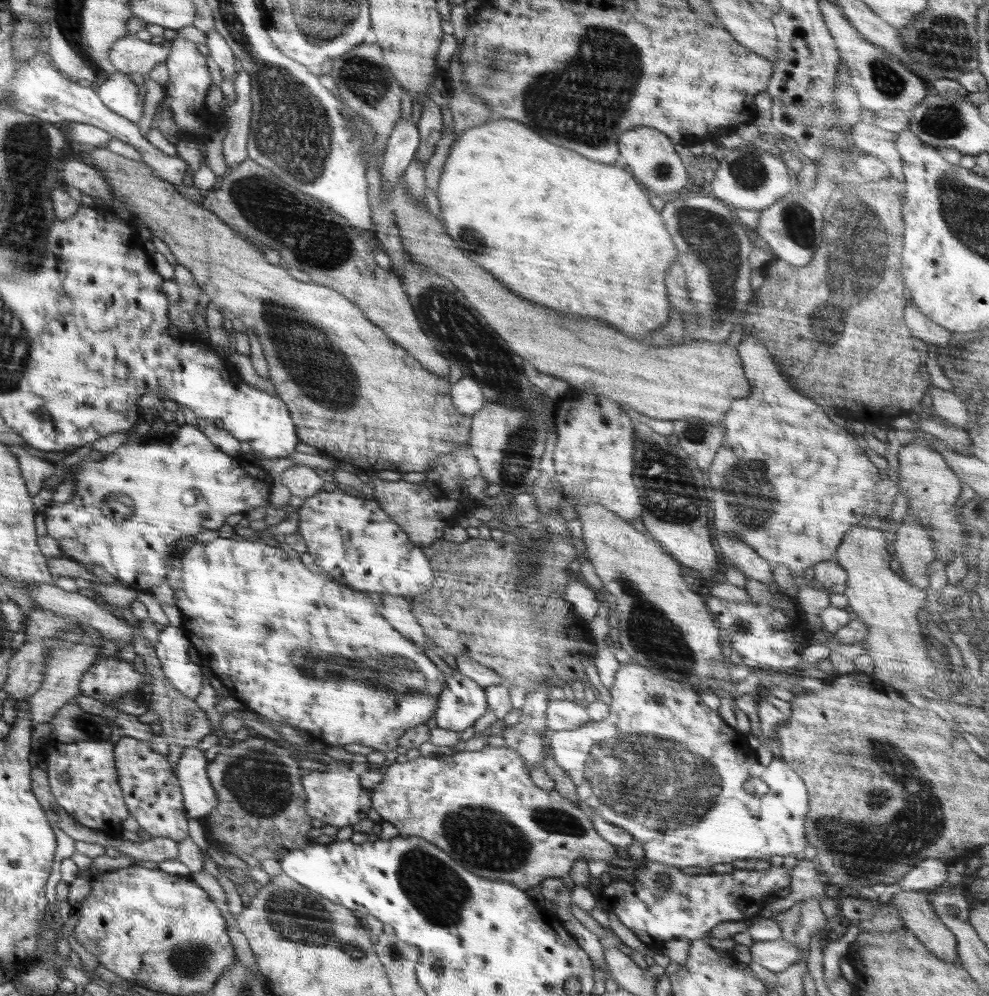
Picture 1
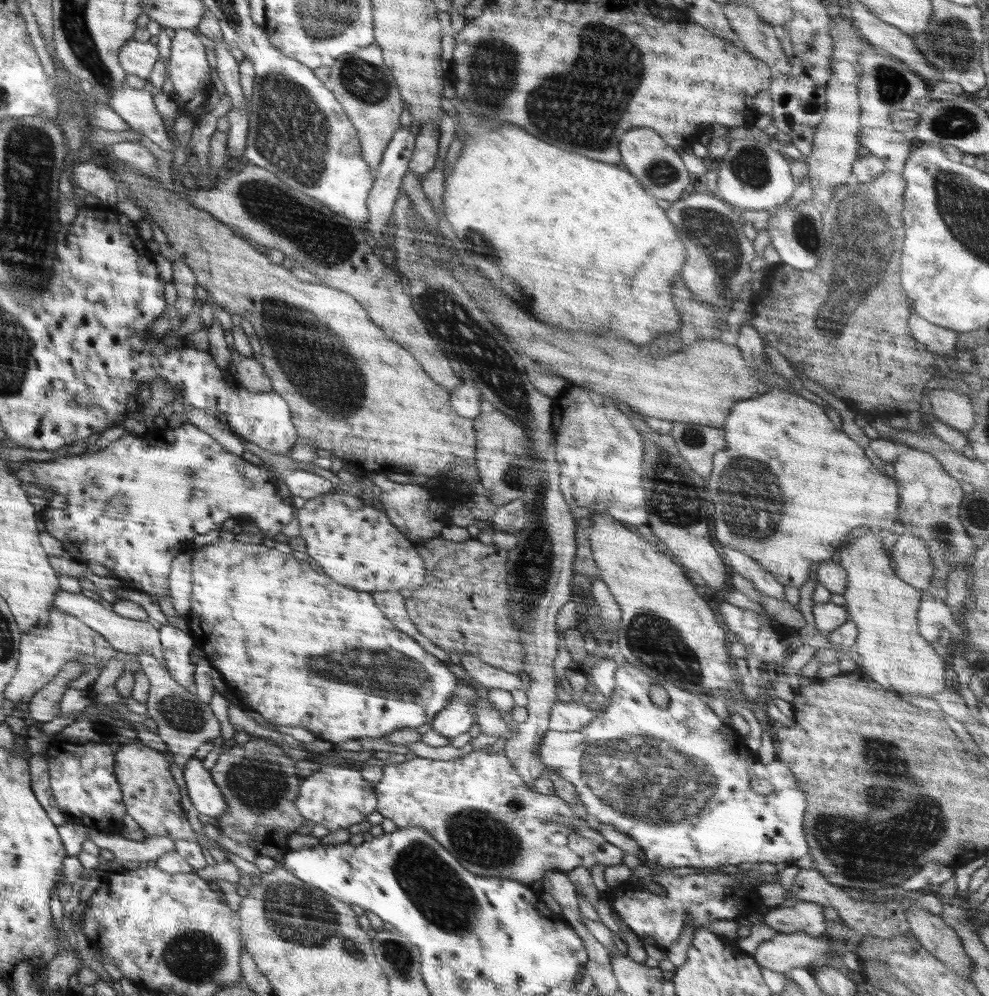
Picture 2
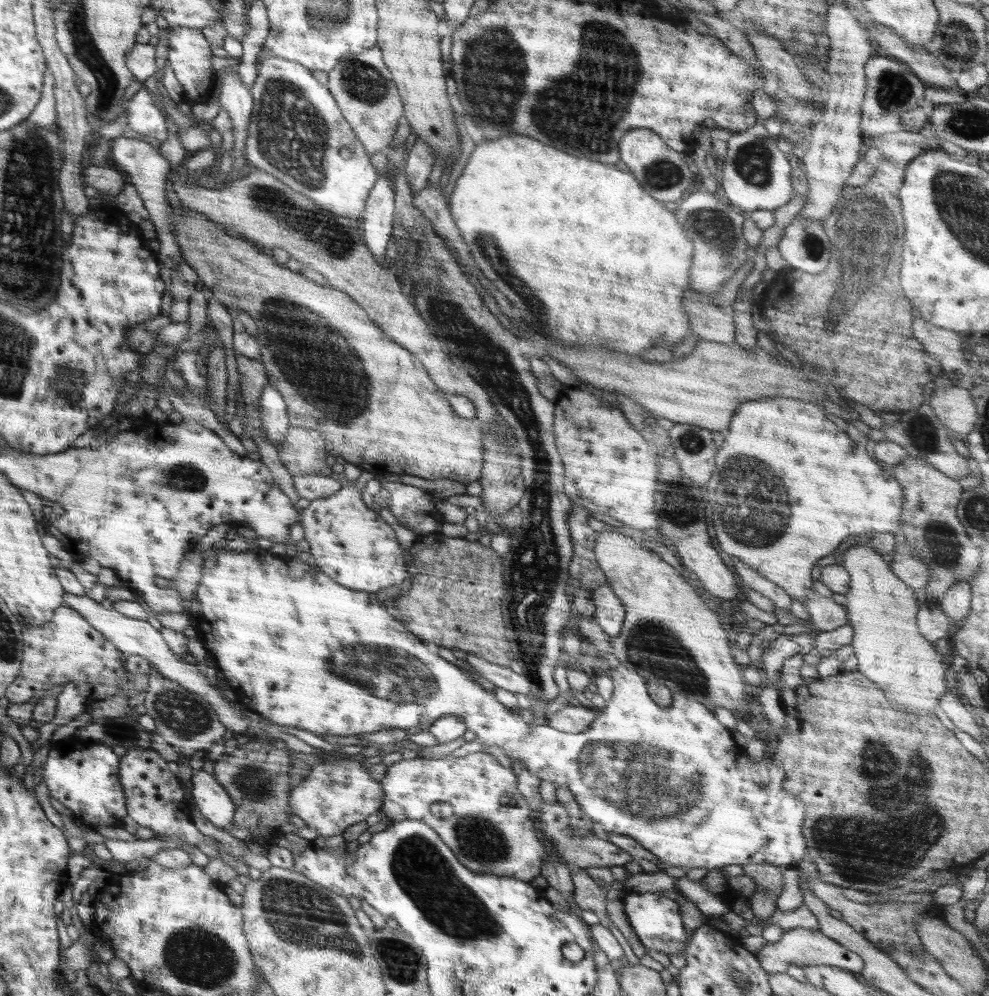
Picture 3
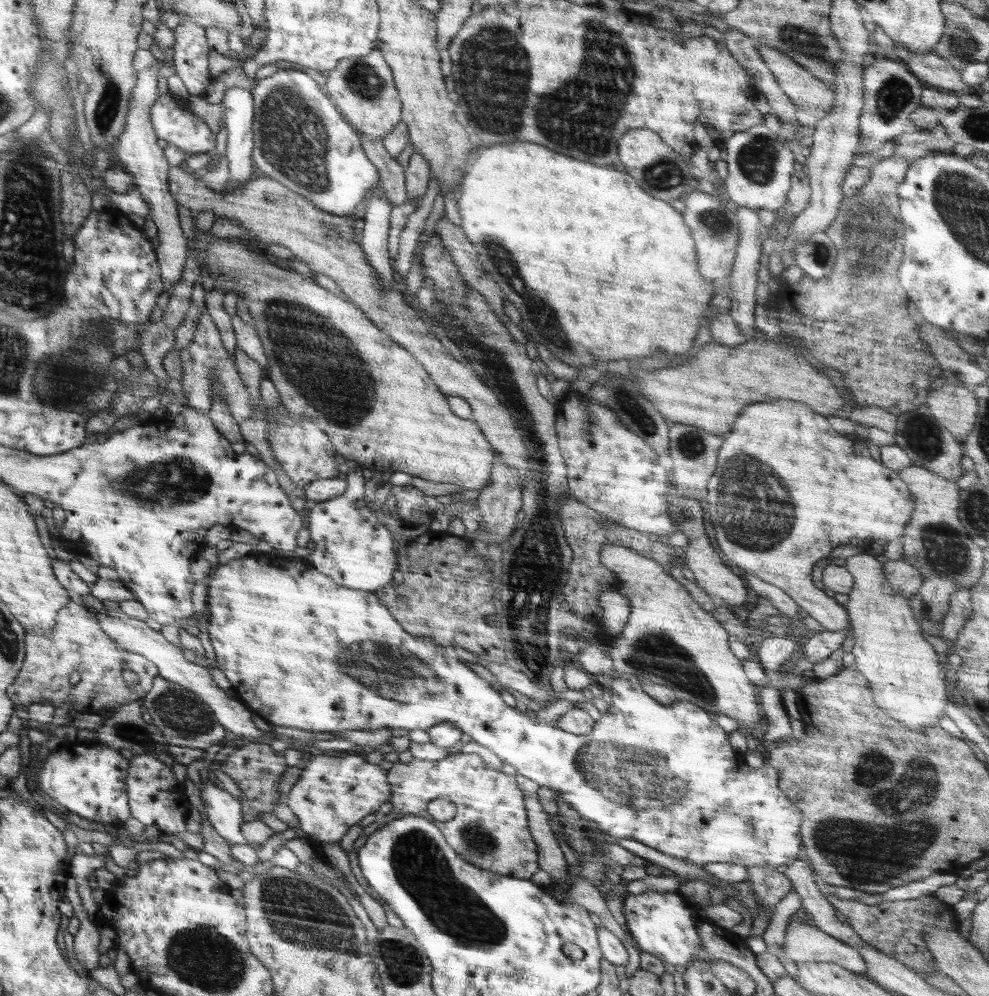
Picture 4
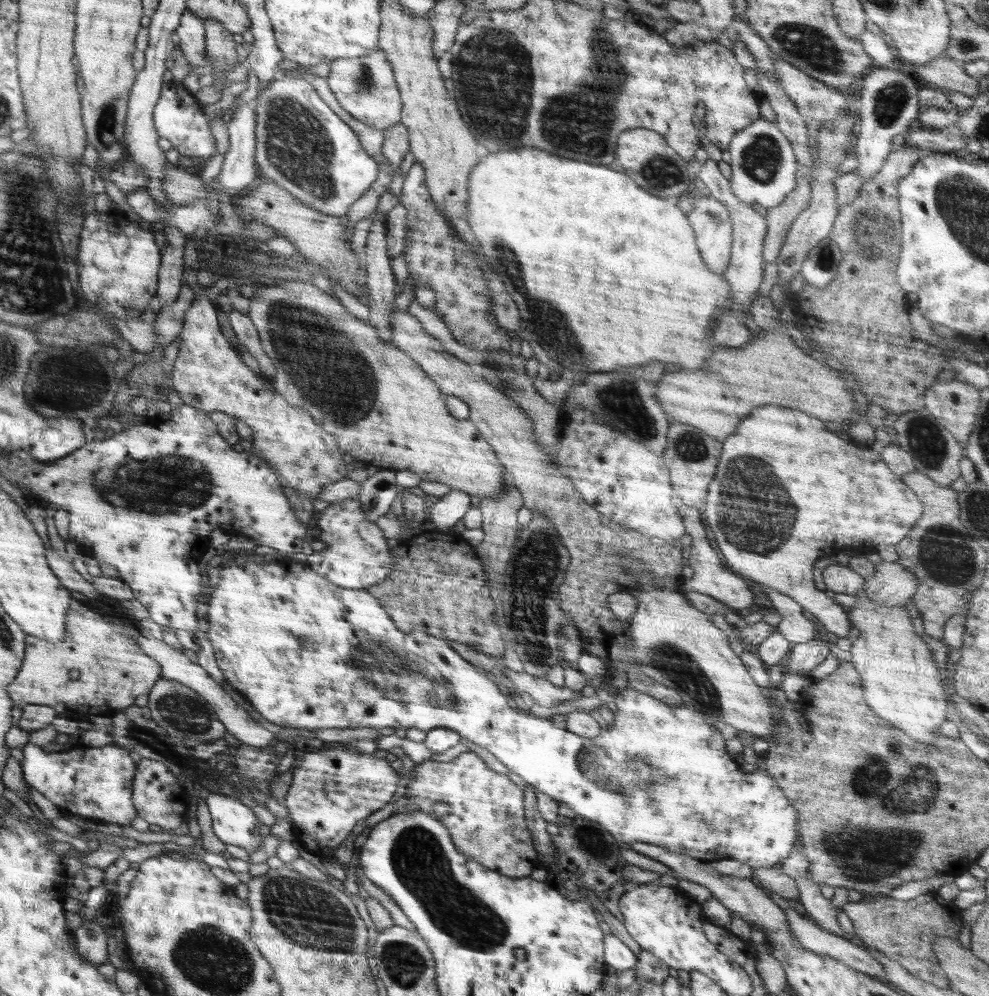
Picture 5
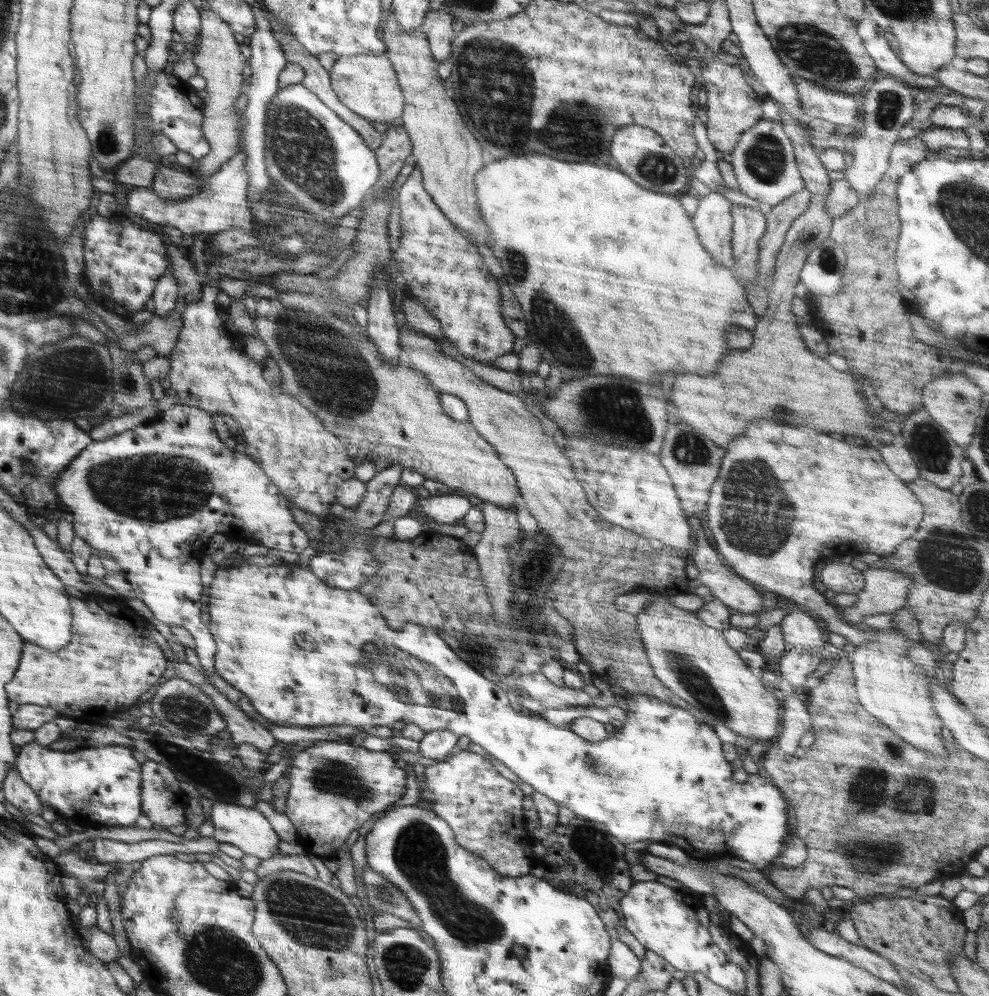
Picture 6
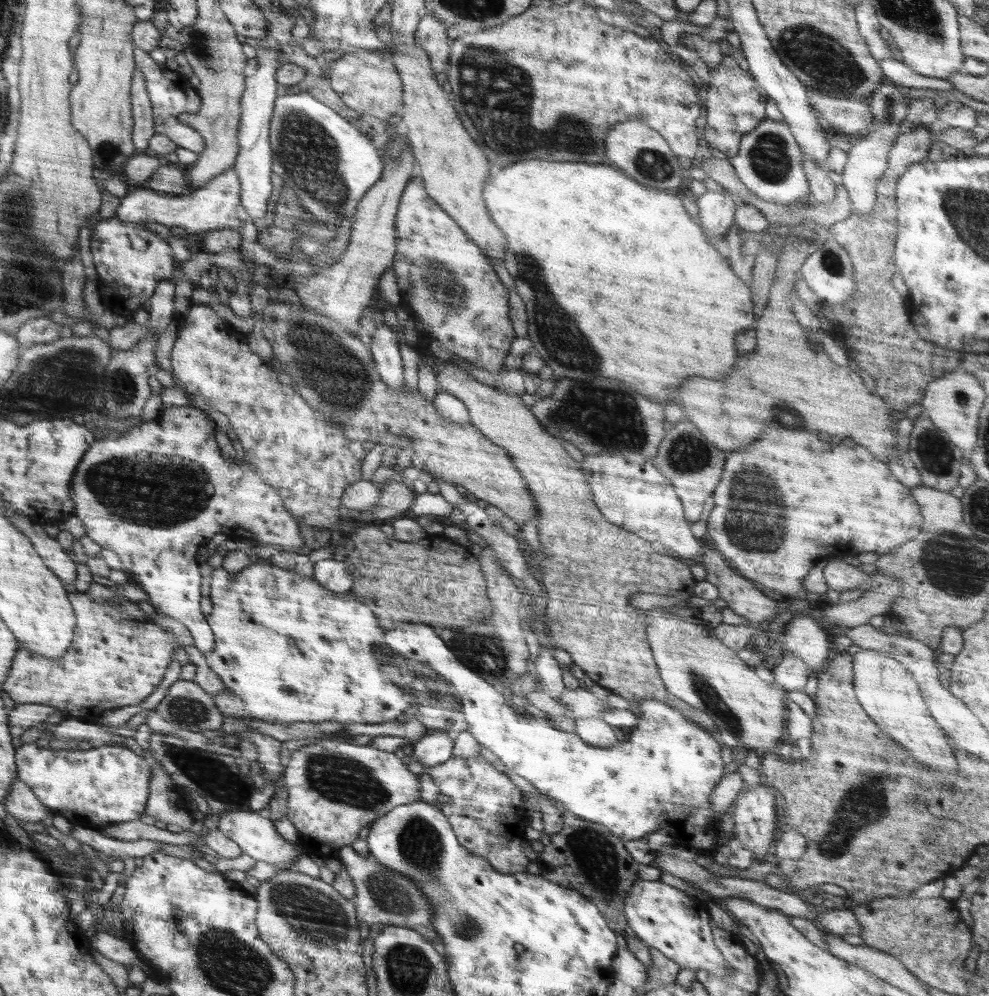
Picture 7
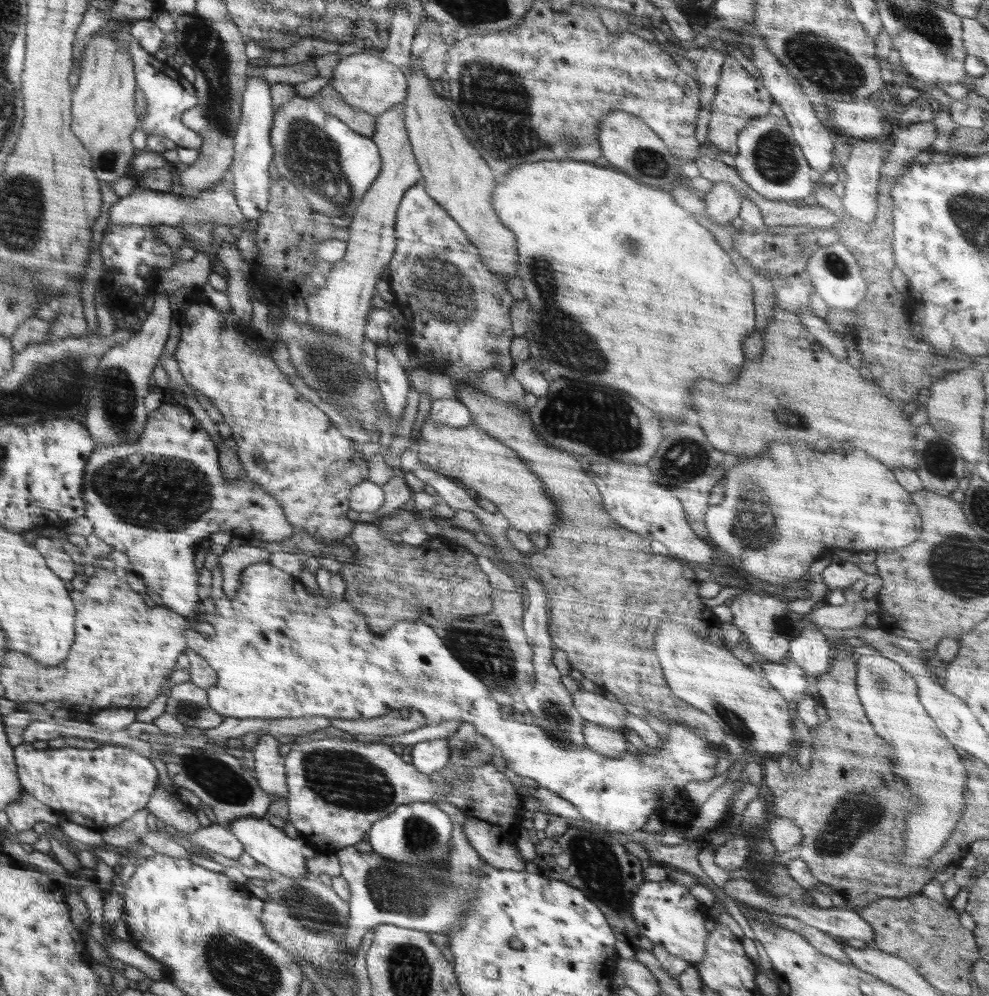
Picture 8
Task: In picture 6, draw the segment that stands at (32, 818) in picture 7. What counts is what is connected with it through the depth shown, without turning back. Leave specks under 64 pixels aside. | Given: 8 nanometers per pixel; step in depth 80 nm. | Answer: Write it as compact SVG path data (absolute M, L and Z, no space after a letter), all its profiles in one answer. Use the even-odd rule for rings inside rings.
M16 766L13 770L10 770L5 778L5 783L2 784L2 788L6 800L19 810L31 812L32 814L42 814L39 796L22 780Z

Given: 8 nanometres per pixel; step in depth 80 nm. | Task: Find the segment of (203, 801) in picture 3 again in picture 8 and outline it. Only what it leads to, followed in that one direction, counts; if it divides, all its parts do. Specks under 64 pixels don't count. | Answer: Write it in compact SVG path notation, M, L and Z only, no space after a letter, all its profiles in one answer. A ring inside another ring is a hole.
M244 817L227 824L228 830L242 843L246 851L258 863L271 868L274 875L284 875L290 878L308 877L307 860L316 857L314 846L304 841L303 837L292 839L282 829L270 824L267 818Z

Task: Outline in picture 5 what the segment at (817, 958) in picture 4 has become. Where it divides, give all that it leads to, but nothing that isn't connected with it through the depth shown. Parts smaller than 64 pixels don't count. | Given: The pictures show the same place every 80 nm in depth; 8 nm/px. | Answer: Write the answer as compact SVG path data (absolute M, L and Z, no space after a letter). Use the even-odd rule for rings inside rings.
M773 892L768 893L768 896L770 896L770 898L784 910L791 932L791 937L800 945L800 947L802 947L802 949L806 949L822 956L828 956L829 958L850 967L850 969L857 969L862 973L868 974L870 977L878 977L882 980L884 976L886 976L884 967L882 967L882 965L874 959L874 956L870 954L870 952L858 947L856 943L853 943L840 935L824 930L813 921L799 915L794 908L788 906L786 898L780 898L780 896L773 894Z

